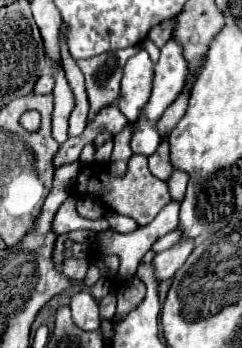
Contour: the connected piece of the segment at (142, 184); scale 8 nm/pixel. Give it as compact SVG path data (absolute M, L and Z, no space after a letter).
M141 154L131 156L131 160L127 162L127 172L123 176L111 176L107 166L101 166L101 164L83 166L79 176L77 176L77 182L73 186L73 194L77 194L77 196L97 196L111 210L115 210L121 216L129 216L139 224L151 222L159 214L159 210L171 200L167 184L163 180L155 178L149 172L147 156L141 156Z

